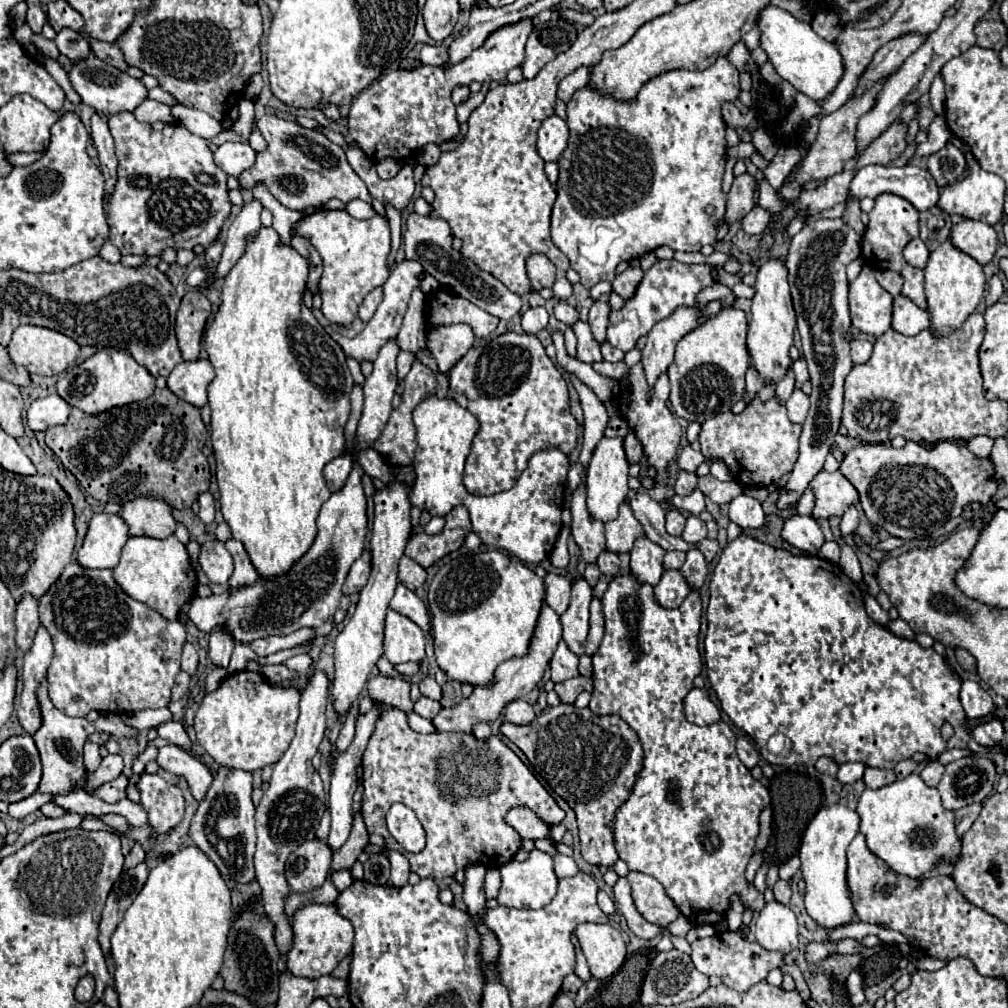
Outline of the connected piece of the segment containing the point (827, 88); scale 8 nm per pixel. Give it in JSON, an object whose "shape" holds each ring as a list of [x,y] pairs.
{"shape":[[[768,5],[760,11],[758,27],[762,29],[760,37],[762,49],[768,53],[778,75],[786,79],[796,91],[804,93],[814,101],[824,101],[838,87],[844,75],[842,55],[834,43],[816,35],[806,21],[794,19],[790,13]]]}

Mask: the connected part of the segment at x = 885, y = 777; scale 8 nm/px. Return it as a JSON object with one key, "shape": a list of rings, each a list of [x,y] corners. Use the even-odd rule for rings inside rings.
{"shape":[[[866,767],[864,771],[864,783],[870,789],[880,789],[884,785],[890,785],[896,781],[896,773],[892,769],[878,769],[878,767]]]}

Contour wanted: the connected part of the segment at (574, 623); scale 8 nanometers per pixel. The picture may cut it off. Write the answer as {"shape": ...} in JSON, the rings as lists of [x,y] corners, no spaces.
{"shape":[[[582,577],[572,583],[572,595],[570,595],[570,605],[566,613],[560,617],[562,619],[562,629],[564,635],[562,639],[566,641],[568,649],[576,655],[584,653],[584,643],[588,637],[588,609],[594,593],[588,581]]]}

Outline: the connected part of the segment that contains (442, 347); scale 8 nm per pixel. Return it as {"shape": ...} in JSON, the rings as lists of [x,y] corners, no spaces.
{"shape":[[[466,323],[454,325],[426,325],[426,347],[434,355],[438,369],[448,373],[448,369],[464,357],[464,353],[474,343],[474,331]]]}

